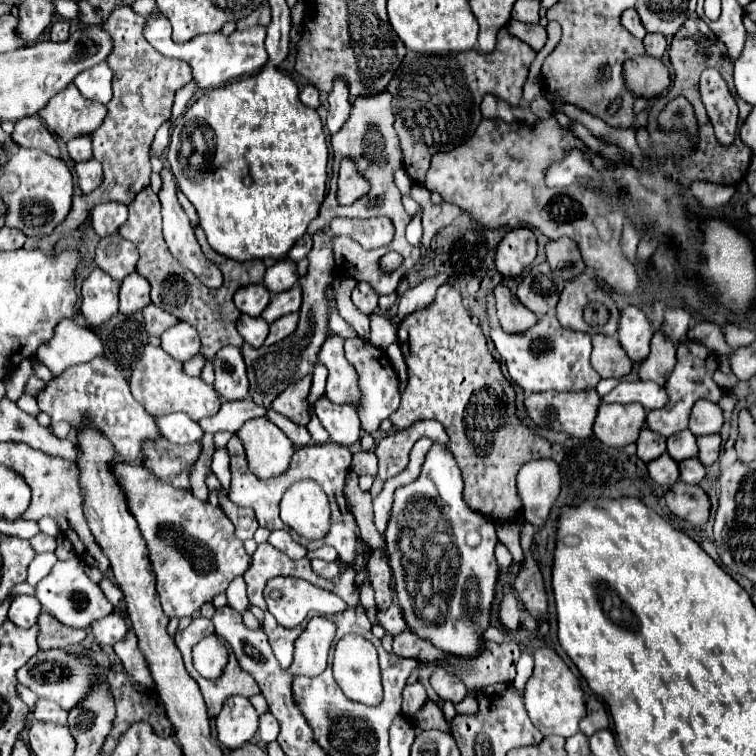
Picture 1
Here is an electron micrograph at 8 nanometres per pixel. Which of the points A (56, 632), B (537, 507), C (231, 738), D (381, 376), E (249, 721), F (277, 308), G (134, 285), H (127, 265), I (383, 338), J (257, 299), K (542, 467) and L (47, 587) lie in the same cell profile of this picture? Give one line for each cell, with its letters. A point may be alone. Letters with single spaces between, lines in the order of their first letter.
A
B K
C E
D
F
G
H
I
J
L

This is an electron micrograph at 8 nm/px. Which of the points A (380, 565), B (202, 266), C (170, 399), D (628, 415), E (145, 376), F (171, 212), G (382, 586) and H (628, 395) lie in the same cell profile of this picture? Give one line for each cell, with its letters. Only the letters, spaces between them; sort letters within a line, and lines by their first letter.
A G
B F
C E
D
H

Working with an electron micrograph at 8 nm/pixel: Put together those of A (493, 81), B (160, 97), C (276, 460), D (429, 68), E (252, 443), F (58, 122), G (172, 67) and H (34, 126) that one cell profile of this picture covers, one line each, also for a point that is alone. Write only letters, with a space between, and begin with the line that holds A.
A D
B G
C E
F
H

